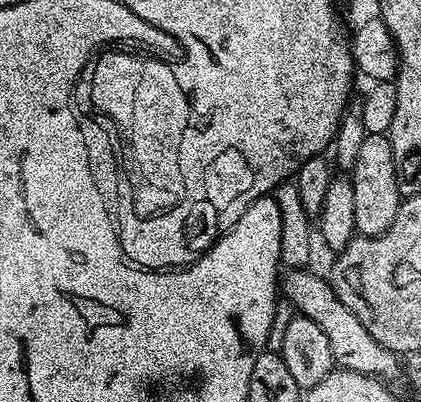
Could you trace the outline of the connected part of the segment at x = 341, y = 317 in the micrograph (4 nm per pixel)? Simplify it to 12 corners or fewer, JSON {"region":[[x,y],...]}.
{"region":[[310,268],[287,269],[280,290],[332,344],[335,367],[379,380],[399,355],[376,344]]}

